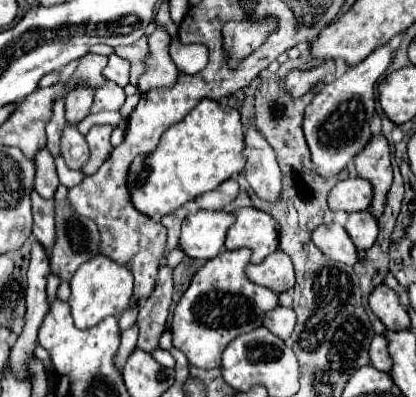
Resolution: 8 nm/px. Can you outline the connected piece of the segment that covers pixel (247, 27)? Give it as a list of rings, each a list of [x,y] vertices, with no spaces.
[[[268,16],[262,20],[228,20],[222,28],[224,52],[228,66],[236,70],[254,50],[258,50],[266,38],[278,28],[278,18]]]

